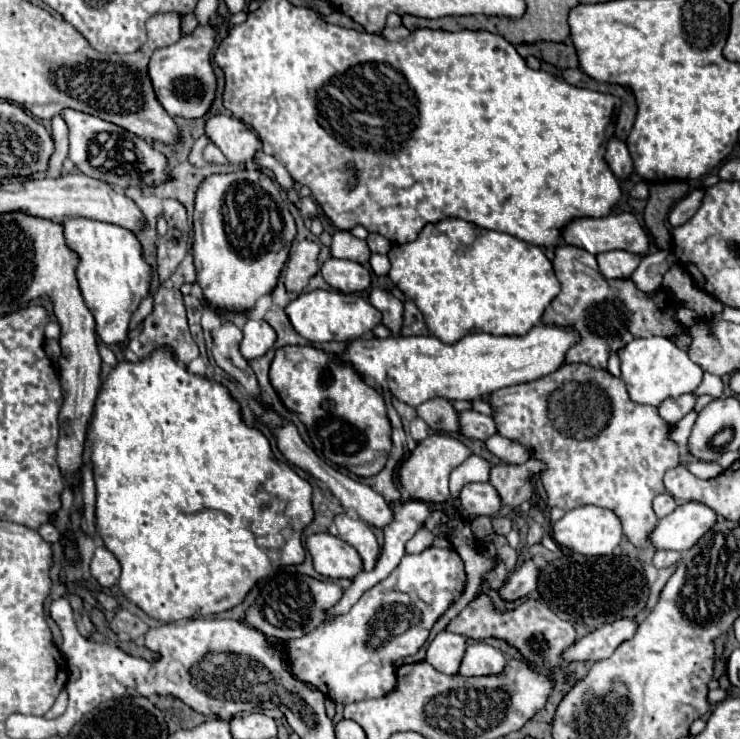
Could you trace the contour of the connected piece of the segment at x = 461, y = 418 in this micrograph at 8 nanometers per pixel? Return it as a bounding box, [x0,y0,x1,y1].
[458,410,496,440]

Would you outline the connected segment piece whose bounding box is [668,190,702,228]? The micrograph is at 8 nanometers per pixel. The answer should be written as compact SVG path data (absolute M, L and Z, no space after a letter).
M694 190L690 192L686 198L682 198L670 212L668 216L668 222L672 228L678 228L682 226L682 222L690 220L694 216L694 212L698 210L698 206L702 204L702 190Z

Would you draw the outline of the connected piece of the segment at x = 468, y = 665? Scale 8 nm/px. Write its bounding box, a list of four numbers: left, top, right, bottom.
[458,642,506,676]

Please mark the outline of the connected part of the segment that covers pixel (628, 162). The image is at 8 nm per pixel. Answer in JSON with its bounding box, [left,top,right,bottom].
[606,136,632,178]

